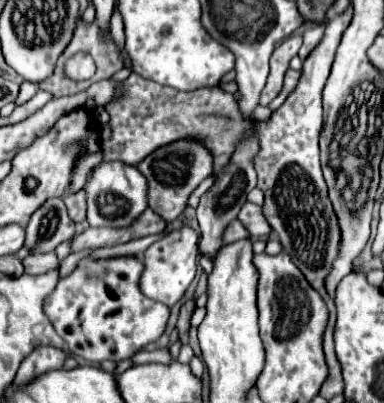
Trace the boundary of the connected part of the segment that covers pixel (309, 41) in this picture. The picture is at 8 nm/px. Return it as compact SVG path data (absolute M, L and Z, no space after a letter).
M308 27L306 31L304 31L304 43L302 43L302 47L300 47L300 51L298 51L298 57L304 61L306 59L306 55L310 55L310 51L314 51L314 47L320 43L320 39L322 39L322 27Z

